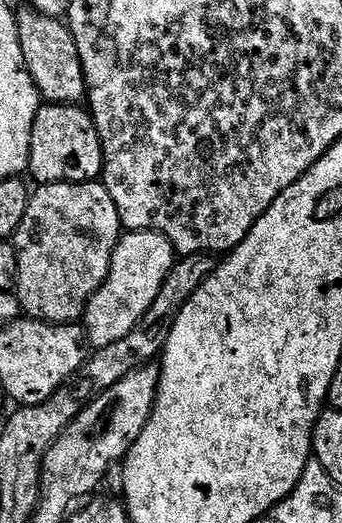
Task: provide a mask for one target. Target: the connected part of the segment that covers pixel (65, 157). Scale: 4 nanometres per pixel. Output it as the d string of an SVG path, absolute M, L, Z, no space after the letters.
M46 103L38 110L32 127L28 173L38 180L39 186L55 185L61 181L98 181L102 176L102 140L98 138L97 129L90 127L91 114L85 108L77 109L76 106L74 103Z

